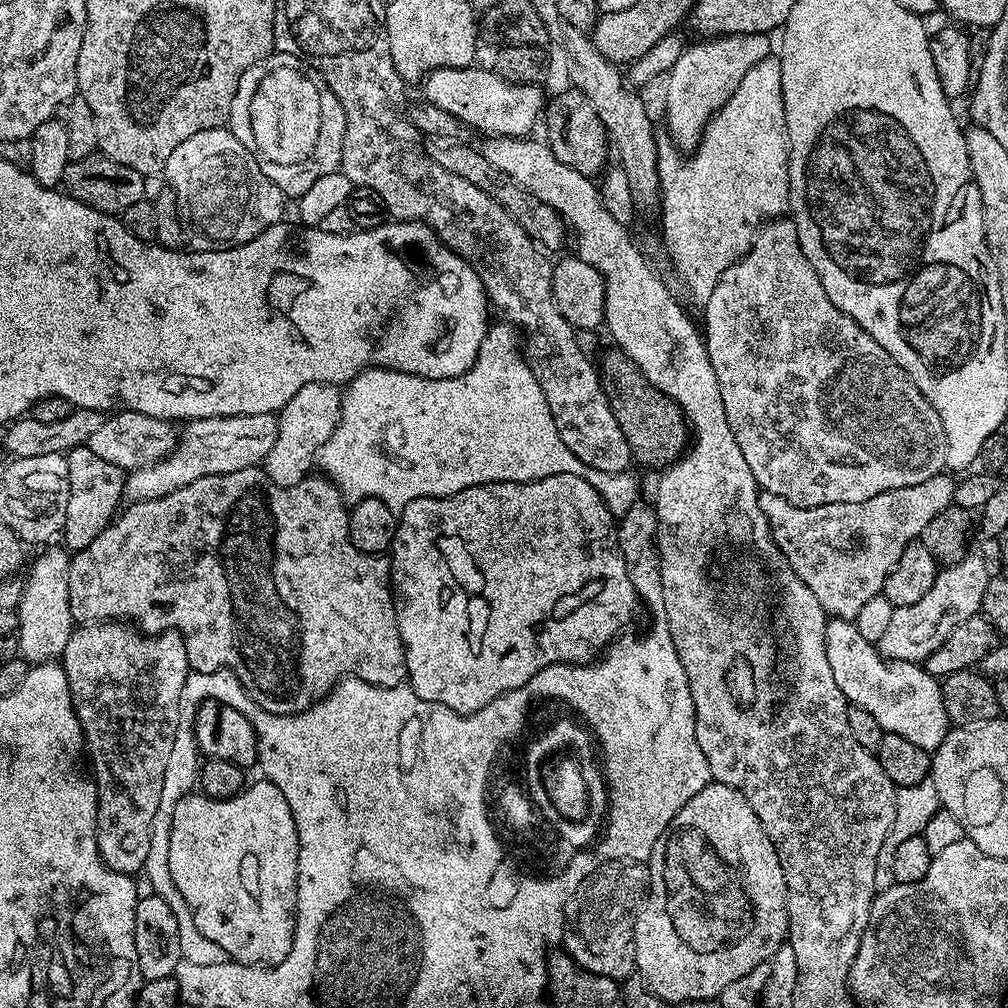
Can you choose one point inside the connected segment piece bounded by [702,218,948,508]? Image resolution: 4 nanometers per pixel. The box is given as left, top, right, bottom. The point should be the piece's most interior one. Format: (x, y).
(823, 415)

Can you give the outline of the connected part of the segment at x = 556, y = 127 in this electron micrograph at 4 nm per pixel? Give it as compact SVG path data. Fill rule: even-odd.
M575 90L567 91L547 101L542 116L542 128L548 131L546 142L554 150L558 162L566 162L566 166L578 170L583 176L599 177L599 172L608 160L608 152L610 153L608 132L590 99Z

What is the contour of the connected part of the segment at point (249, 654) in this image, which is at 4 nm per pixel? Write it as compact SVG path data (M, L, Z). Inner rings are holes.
M263 467L243 468L230 474L198 478L198 482L190 482L190 486L174 490L174 494L153 500L138 500L129 503L127 507L106 530L102 530L102 534L98 534L98 538L94 538L94 542L90 542L90 546L71 553L68 562L68 601L73 621L108 622L113 618L123 618L138 626L139 631L145 634L175 630L184 640L191 671L208 672L228 668L244 684L249 698L264 712L275 716L296 716L304 712L313 704L319 704L335 684L351 676L365 680L367 684L379 684L381 688L393 688L407 681L406 650L396 621L398 605L392 590L391 559L384 554L368 556L360 552L354 542L350 542L346 501L336 485L323 475L309 474L294 486L278 486ZM316 627L320 627L320 637L304 636L300 640L296 633L299 628Z

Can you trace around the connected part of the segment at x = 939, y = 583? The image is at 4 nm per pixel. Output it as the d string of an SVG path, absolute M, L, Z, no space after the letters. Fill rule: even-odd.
M976 550L969 551L956 564L941 567L936 573L934 586L930 586L922 602L914 602L914 606L893 608L890 626L883 632L878 645L880 655L885 660L924 662L942 646L955 627L983 609L989 579L990 571Z

